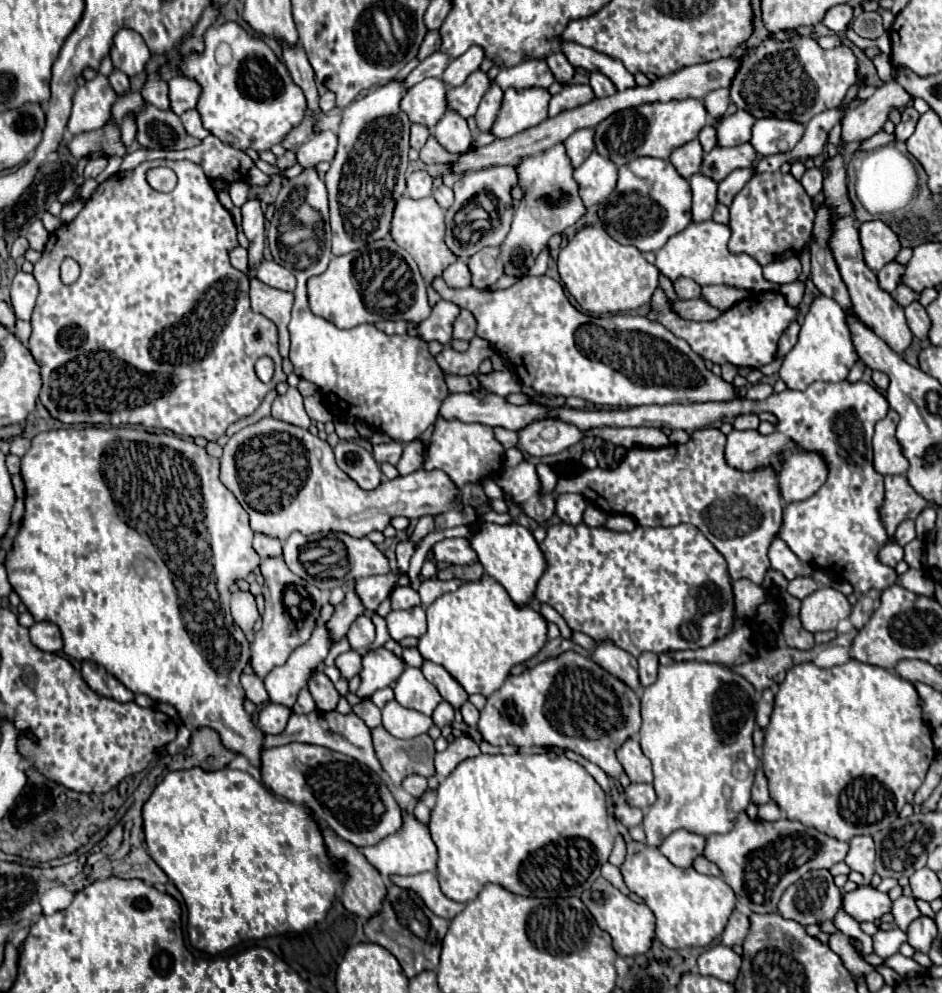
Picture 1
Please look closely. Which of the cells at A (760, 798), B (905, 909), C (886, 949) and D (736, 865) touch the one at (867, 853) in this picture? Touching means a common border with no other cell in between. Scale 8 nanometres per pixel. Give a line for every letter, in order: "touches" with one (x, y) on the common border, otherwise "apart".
A: apart
B: apart
C: apart
D: touches (847, 851)

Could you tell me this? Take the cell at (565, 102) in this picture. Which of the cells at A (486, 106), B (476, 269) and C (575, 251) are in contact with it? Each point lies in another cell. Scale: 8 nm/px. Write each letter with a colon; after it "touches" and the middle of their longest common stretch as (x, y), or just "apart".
A: apart
B: apart
C: apart

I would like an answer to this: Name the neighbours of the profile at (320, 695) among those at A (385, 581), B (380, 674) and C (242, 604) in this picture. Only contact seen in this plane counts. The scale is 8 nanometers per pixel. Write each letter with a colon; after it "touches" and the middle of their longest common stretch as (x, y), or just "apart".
A: apart
B: apart
C: apart

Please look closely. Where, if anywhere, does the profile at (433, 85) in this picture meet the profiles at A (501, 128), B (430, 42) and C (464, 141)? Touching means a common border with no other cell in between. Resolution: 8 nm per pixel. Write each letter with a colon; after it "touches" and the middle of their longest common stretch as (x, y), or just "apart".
A: apart
B: apart
C: touches (439, 120)

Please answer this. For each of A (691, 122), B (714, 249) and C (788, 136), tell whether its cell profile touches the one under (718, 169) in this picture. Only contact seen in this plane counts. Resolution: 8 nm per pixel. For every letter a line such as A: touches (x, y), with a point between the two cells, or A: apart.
A: apart
B: apart
C: touches (753, 147)

